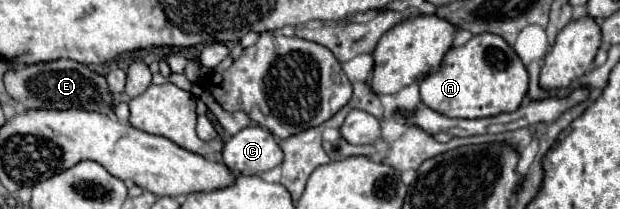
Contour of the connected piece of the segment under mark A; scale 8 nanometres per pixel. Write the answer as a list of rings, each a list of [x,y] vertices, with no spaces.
[[[492,33],[472,37],[466,45],[450,49],[436,73],[420,83],[420,97],[426,107],[446,115],[480,119],[516,111],[528,91],[528,71],[514,49]]]

